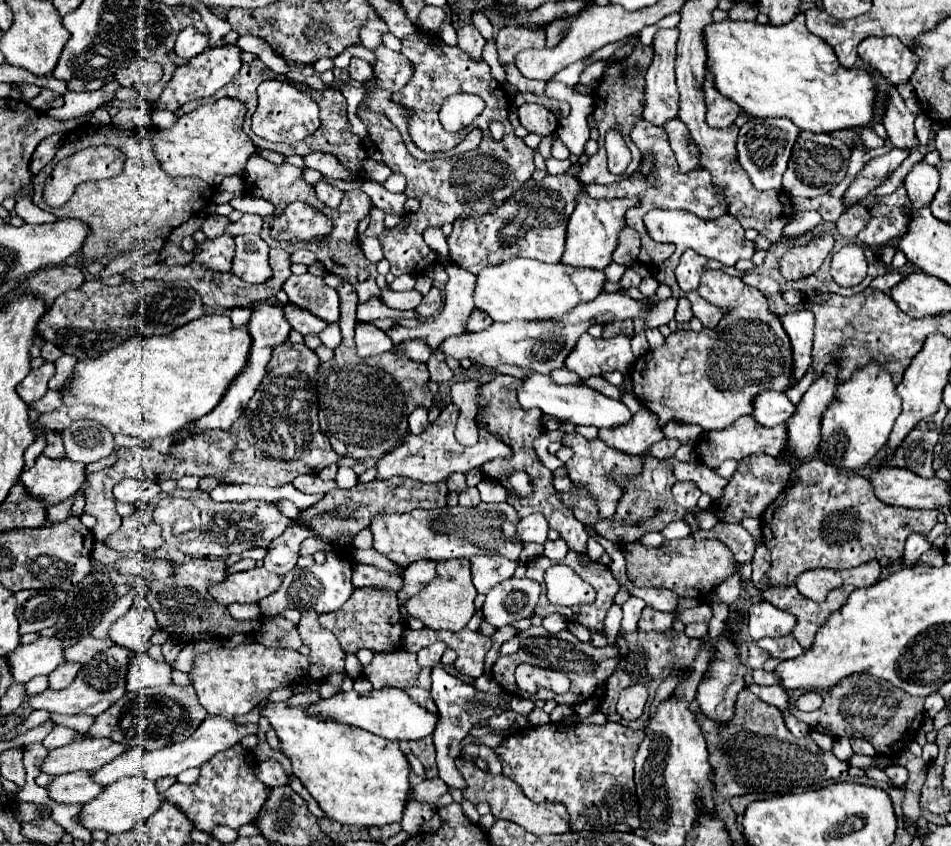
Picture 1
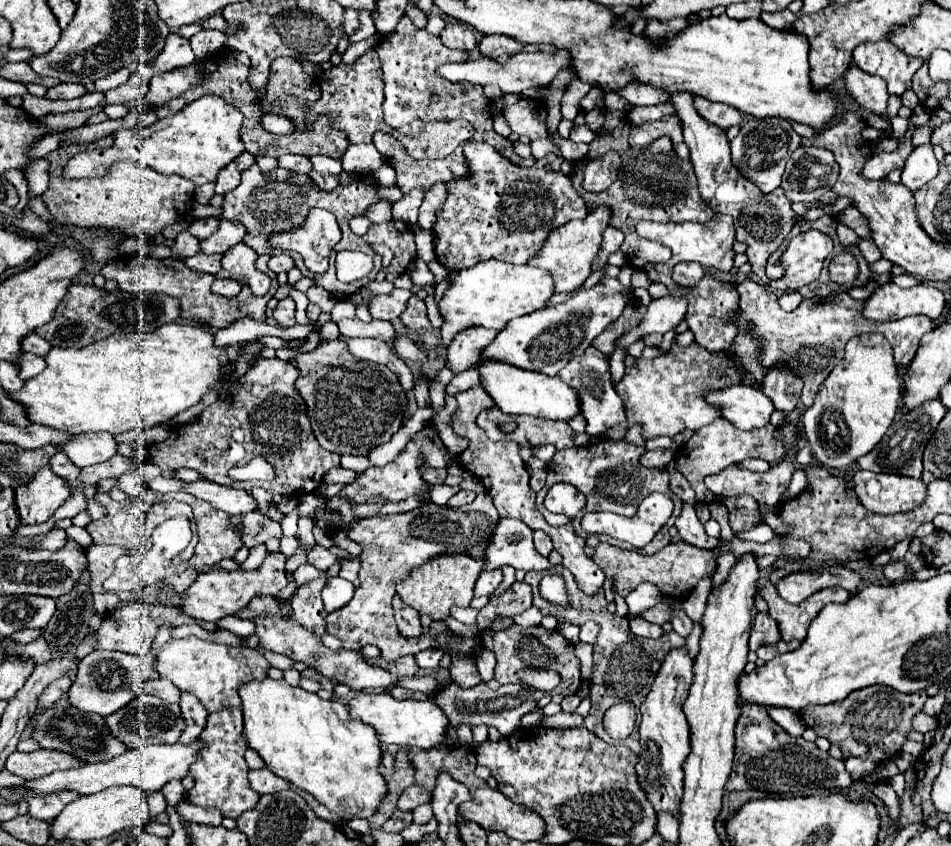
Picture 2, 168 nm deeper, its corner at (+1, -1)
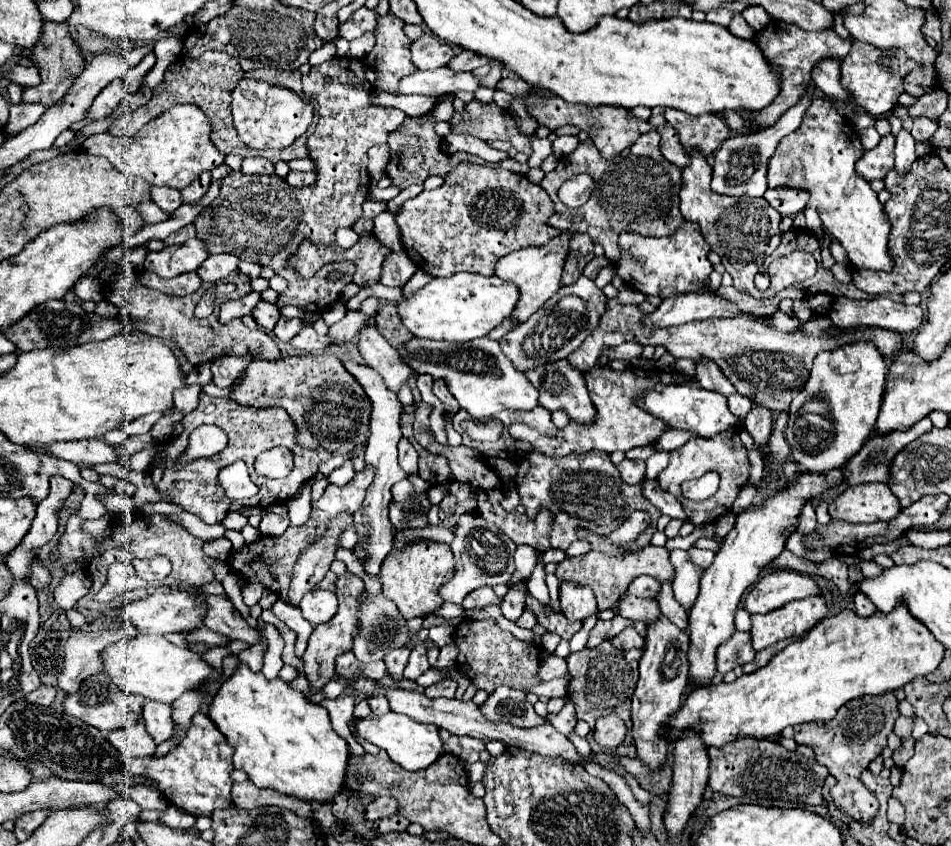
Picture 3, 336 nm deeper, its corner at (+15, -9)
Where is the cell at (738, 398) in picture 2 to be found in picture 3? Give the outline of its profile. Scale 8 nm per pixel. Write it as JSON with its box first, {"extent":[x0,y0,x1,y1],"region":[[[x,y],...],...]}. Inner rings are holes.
{"extent":[641,383,743,437],"region":[[[673,383],[673,385],[659,385],[657,389],[651,389],[649,395],[643,397],[641,407],[645,407],[655,417],[661,417],[671,429],[685,429],[693,431],[701,437],[715,437],[727,429],[743,425],[743,419],[733,415],[727,407],[725,397],[721,393],[705,391],[697,383]]]}

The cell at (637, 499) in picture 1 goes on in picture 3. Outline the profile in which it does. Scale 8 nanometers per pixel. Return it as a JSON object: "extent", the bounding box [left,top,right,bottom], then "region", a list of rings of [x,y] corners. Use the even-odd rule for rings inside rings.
{"extent":[515,451,661,555],"region":[[[531,451],[519,461],[519,473],[515,481],[529,519],[535,519],[539,505],[545,505],[555,513],[555,525],[551,531],[551,545],[555,549],[565,551],[575,539],[587,539],[591,543],[591,549],[601,551],[605,555],[619,555],[621,551],[625,551],[625,547],[617,549],[609,545],[603,535],[617,527],[625,515],[637,509],[647,511],[651,515],[651,525],[639,535],[639,539],[629,547],[629,551],[647,547],[651,543],[651,535],[657,531],[657,519],[661,517],[661,511],[643,495],[641,483],[627,485],[621,479],[617,467],[609,459],[609,453],[583,453],[551,459],[543,453]]]}

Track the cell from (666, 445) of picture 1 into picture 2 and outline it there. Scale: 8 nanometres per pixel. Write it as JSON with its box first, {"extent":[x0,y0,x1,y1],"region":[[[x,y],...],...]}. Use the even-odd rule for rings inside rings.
{"extent":[639,449,675,467],"region":[[[657,449],[657,451],[645,451],[643,457],[639,459],[643,467],[665,467],[667,463],[671,463],[675,459],[675,453],[673,451],[667,451],[667,449]]]}

